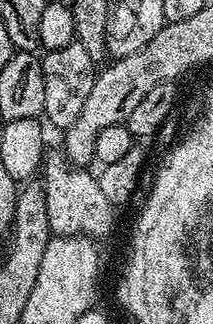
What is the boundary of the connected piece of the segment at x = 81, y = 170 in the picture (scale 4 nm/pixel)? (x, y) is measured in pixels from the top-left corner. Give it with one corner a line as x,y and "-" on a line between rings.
49,151
42,165
42,187
46,202
46,215
50,217
50,230
53,236
87,236
101,238
112,232
116,224
117,209
102,194
102,186
95,175
88,173
84,166
71,164
63,151

